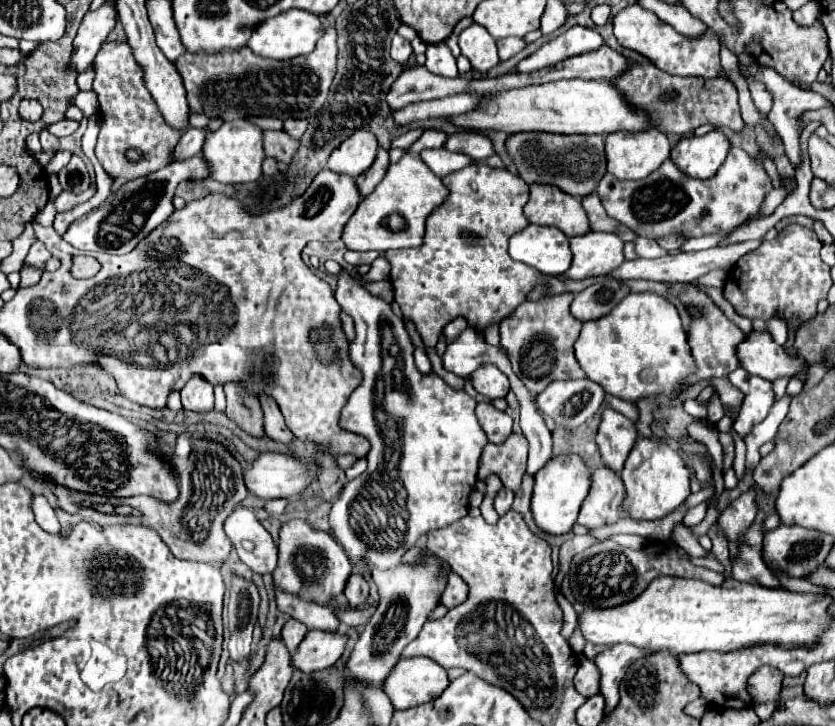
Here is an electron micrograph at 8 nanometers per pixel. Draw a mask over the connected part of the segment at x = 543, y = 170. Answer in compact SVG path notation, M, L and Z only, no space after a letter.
M519 132L505 140L505 148L525 184L555 184L559 190L583 198L595 192L607 172L603 136L567 136L547 132Z

